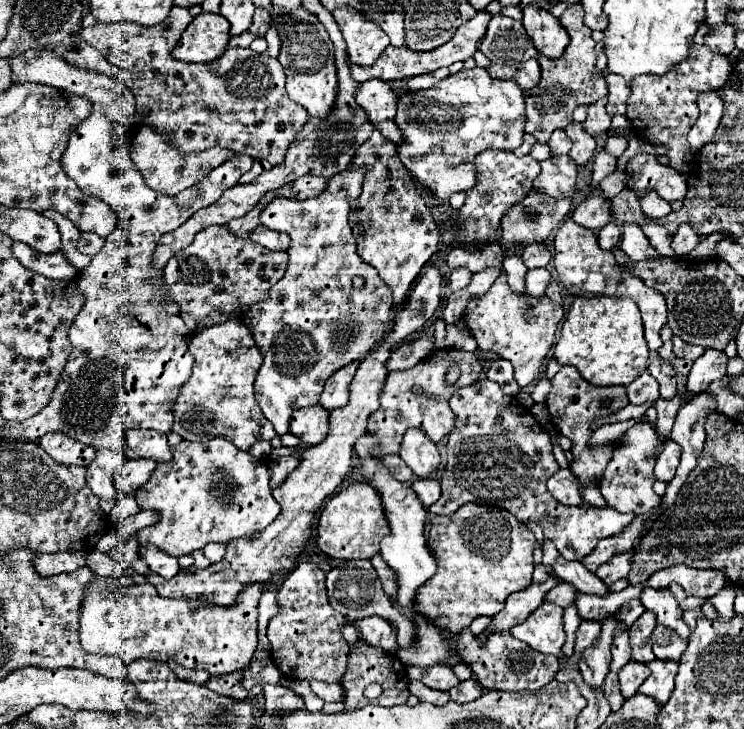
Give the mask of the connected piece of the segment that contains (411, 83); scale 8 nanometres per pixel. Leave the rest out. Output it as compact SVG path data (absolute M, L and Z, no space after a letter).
M439 68L439 70L435 70L435 72L429 72L429 74L421 74L421 76L409 78L409 80L407 80L407 86L409 86L409 90L431 88L435 82L443 80L447 74L449 74L449 68Z

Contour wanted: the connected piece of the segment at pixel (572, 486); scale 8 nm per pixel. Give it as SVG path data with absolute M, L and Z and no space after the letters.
M567 468L553 474L547 480L547 488L565 506L581 506L583 504L579 482L577 482L577 478L573 478L573 474Z

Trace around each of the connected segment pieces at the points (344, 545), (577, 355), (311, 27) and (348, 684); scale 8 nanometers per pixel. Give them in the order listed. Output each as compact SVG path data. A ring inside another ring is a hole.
M355 482L333 496L323 508L317 526L317 546L323 554L335 560L373 558L375 554L379 554L379 542L387 534L389 524L385 520L381 496L367 482Z
M577 296L563 322L553 358L561 366L575 366L593 386L629 386L647 370L649 350L645 346L639 308L631 298Z
M297 8L293 14L277 18L277 32L281 38L281 52L277 60L287 74L287 94L301 104L313 118L329 118L337 100L337 68L335 48L325 26L307 8Z
M357 640L355 646L351 646L349 656L347 656L347 672L341 678L341 684L345 688L345 710L355 710L355 708L363 708L369 704L369 700L363 696L365 686L369 686L371 682L377 682L383 686L383 694L379 698L373 700L373 704L381 704L381 706L395 706L395 704L405 704L409 690L407 690L407 670L403 668L403 664L393 656L387 654L385 650L381 650L379 646L371 646L365 640Z

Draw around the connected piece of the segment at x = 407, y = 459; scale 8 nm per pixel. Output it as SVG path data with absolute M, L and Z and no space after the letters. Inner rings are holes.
M409 428L405 432L399 456L417 478L429 478L439 466L439 450L421 428Z

